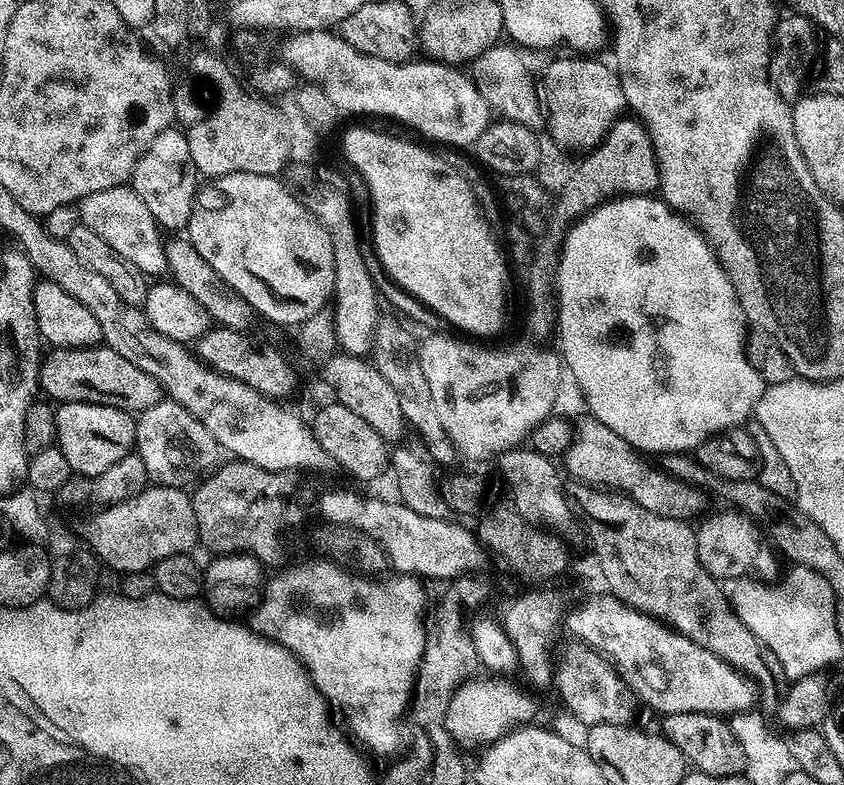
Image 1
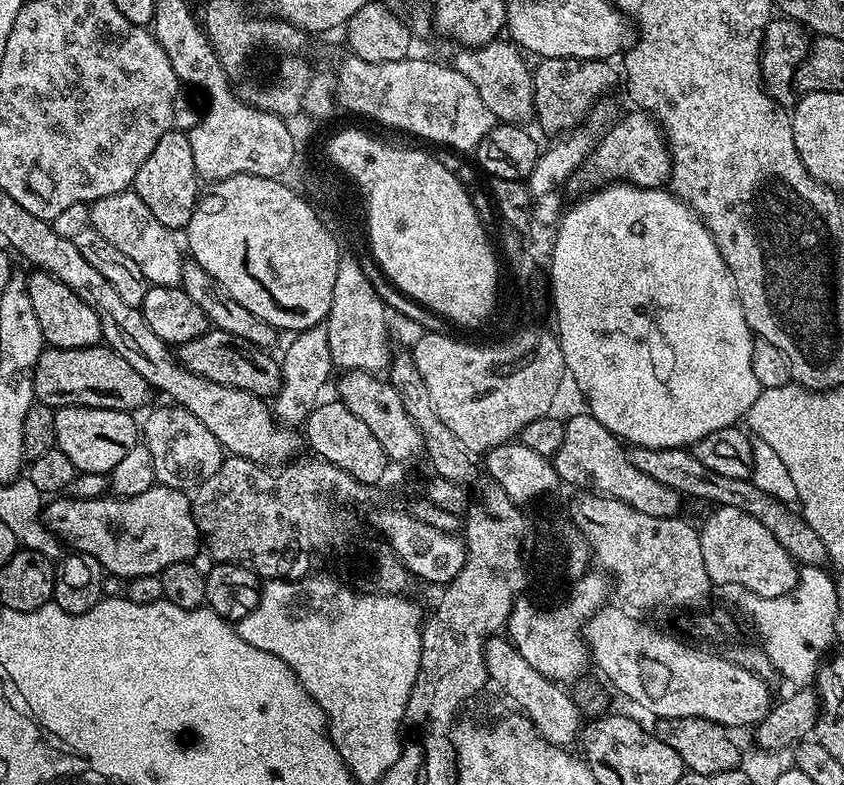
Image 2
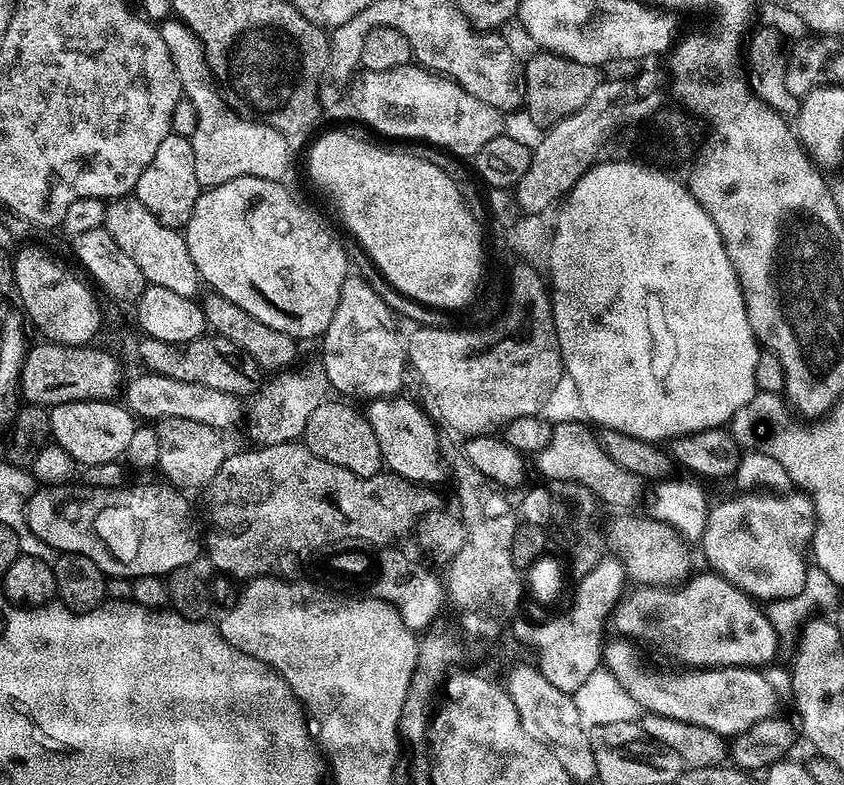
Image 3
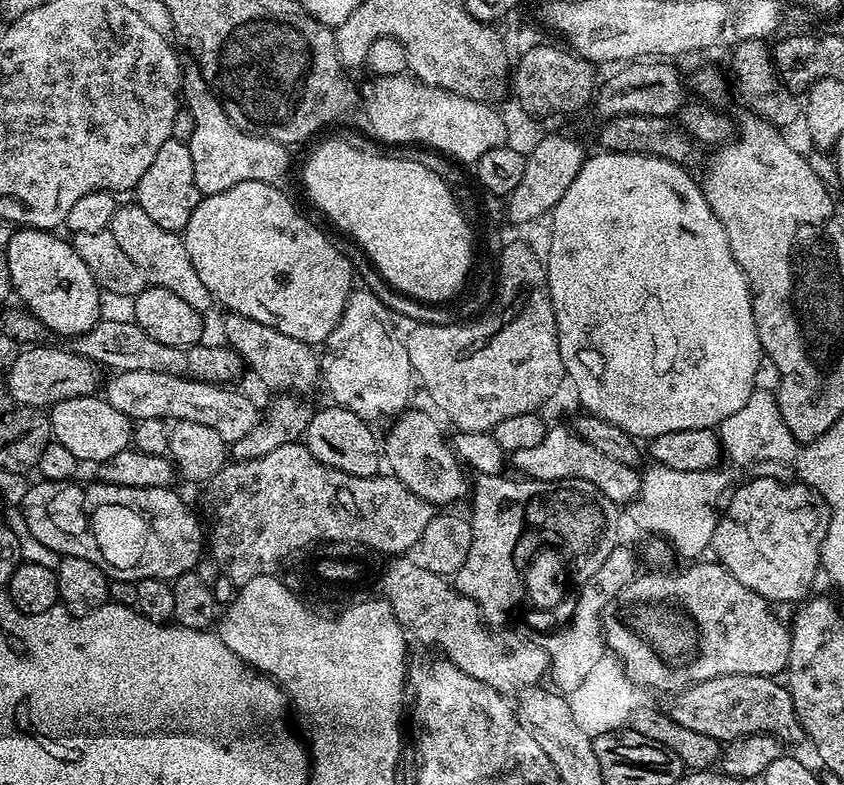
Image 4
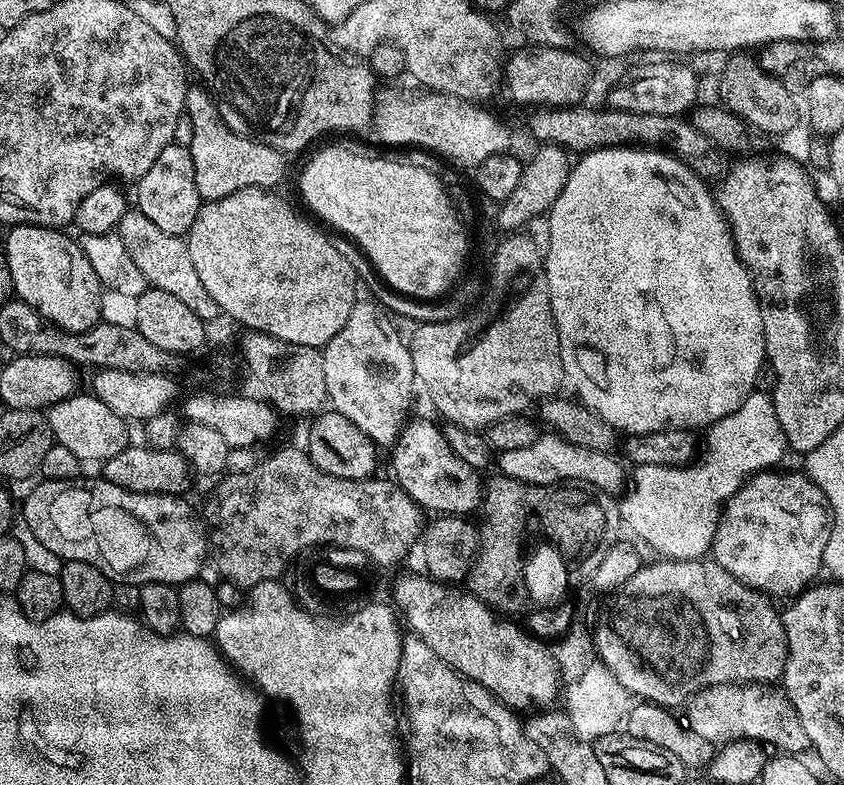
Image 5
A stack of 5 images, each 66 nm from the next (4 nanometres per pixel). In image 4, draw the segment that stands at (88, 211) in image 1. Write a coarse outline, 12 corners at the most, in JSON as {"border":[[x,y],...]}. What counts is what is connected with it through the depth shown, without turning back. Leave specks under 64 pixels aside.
{"border":[[135,202],[117,207],[110,231],[149,285],[174,290],[208,314],[177,233]]}

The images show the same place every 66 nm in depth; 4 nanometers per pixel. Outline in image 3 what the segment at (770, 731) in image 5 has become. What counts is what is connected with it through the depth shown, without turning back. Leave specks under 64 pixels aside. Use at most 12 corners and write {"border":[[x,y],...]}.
{"border":[[609,639],[602,664],[645,713],[741,736],[773,715],[754,668],[663,676],[635,643]]}

